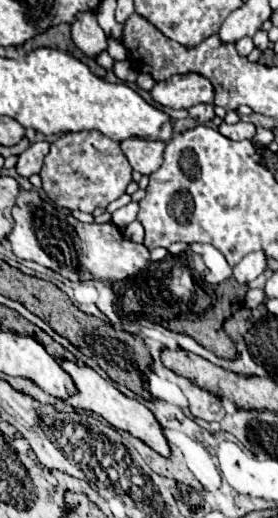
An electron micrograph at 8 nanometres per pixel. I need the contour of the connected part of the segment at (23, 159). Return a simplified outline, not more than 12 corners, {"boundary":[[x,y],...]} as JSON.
{"boundary":[[49,142],[31,144],[17,162],[25,178],[37,174],[49,152]]}

